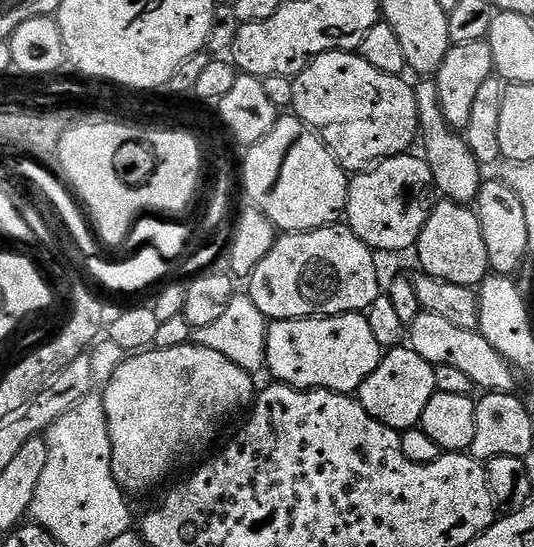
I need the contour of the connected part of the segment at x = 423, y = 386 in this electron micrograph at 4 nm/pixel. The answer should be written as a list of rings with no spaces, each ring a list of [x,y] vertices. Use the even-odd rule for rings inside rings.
[[[410,346],[387,349],[381,355],[378,370],[362,382],[358,393],[360,405],[378,422],[403,430],[415,428],[436,390],[436,369],[426,358],[422,358]]]

